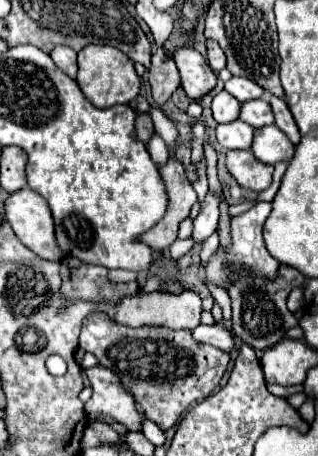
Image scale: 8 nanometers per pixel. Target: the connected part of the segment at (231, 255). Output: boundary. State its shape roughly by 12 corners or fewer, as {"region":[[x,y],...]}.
{"region":[[271,203],[231,219],[233,245],[219,247],[207,277],[219,287],[231,269],[275,277],[279,261],[263,243]]}

